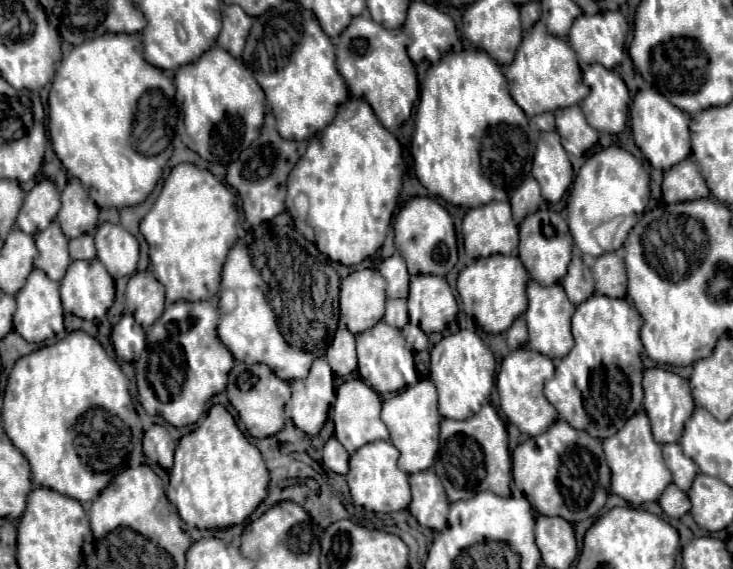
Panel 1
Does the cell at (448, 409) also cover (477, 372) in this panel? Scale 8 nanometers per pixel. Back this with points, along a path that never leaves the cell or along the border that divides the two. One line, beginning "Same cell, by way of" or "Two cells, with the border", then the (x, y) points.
Same cell, by way of (467, 383)

